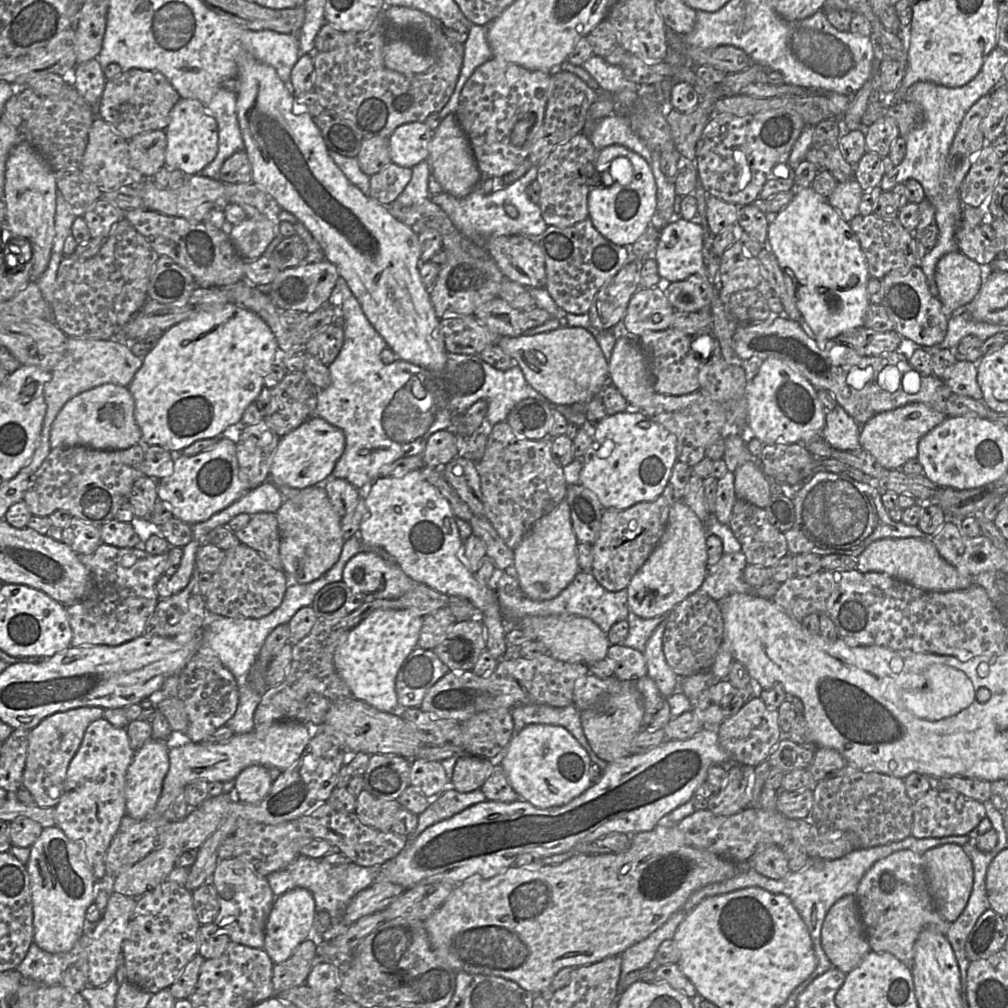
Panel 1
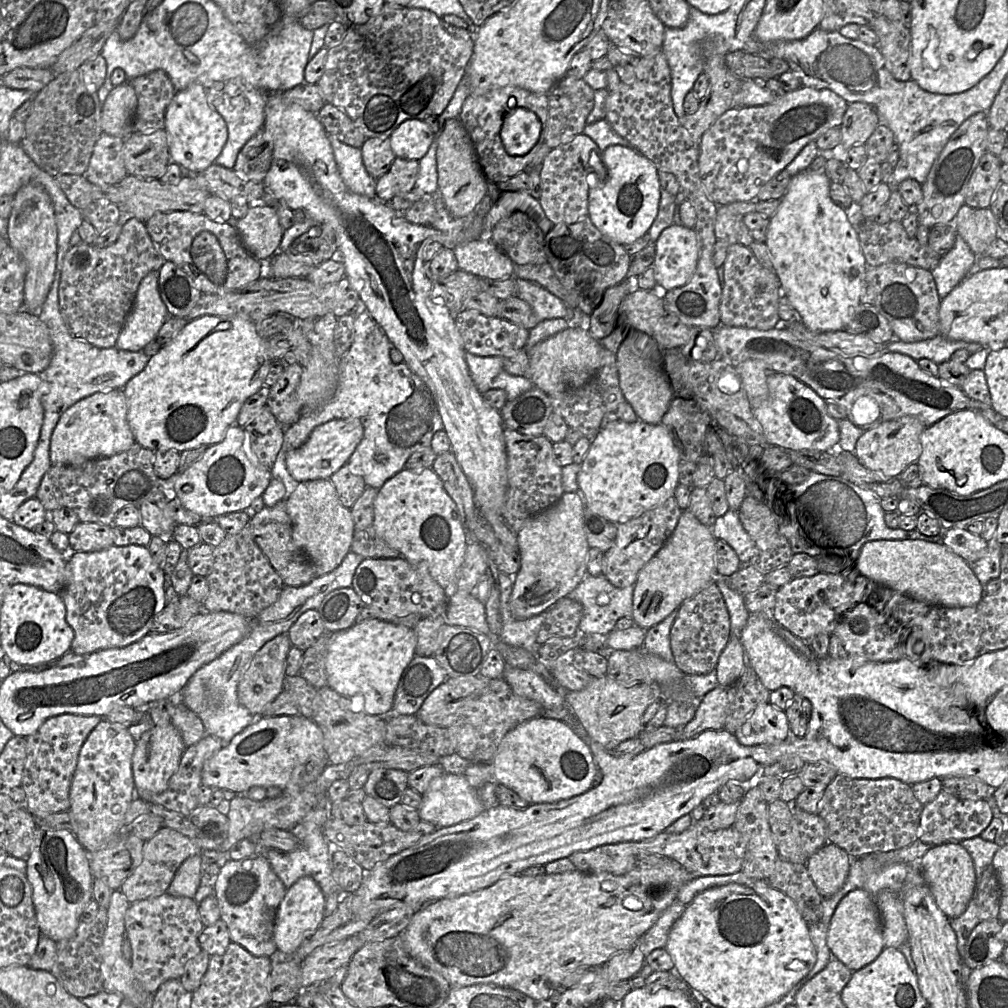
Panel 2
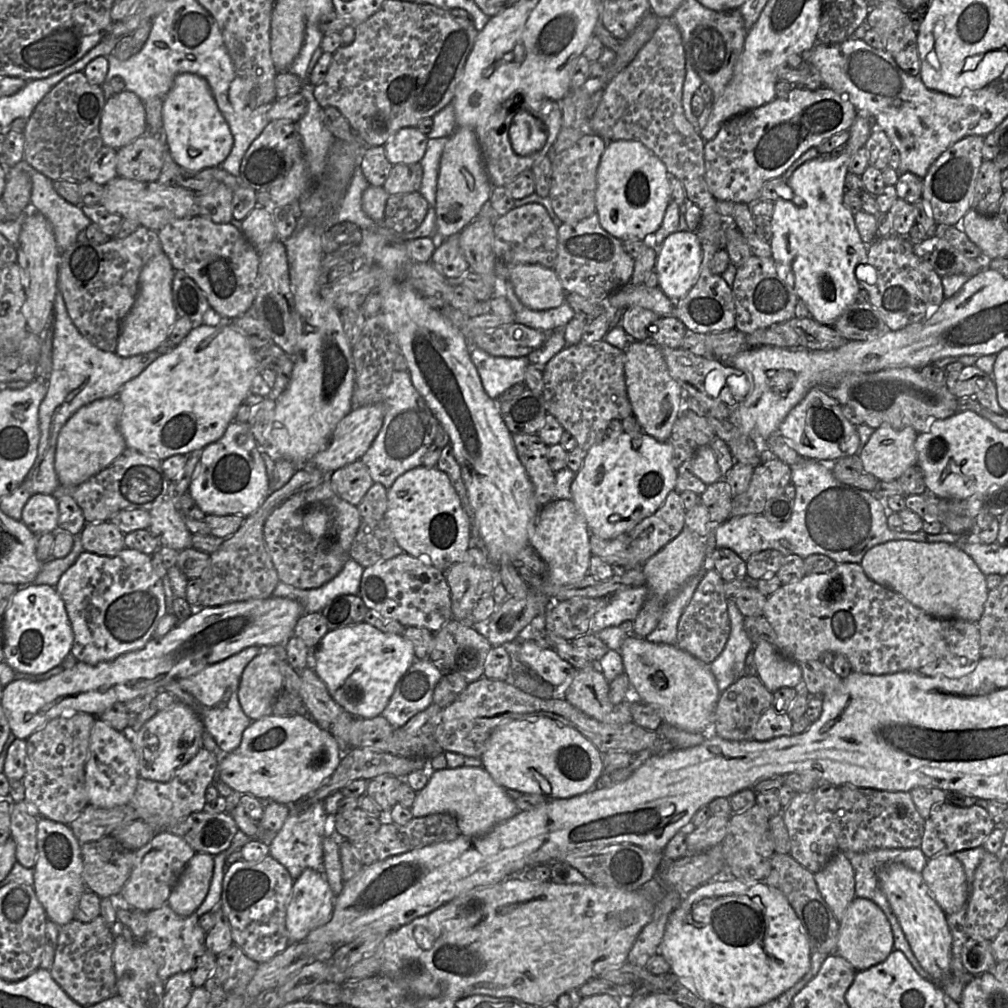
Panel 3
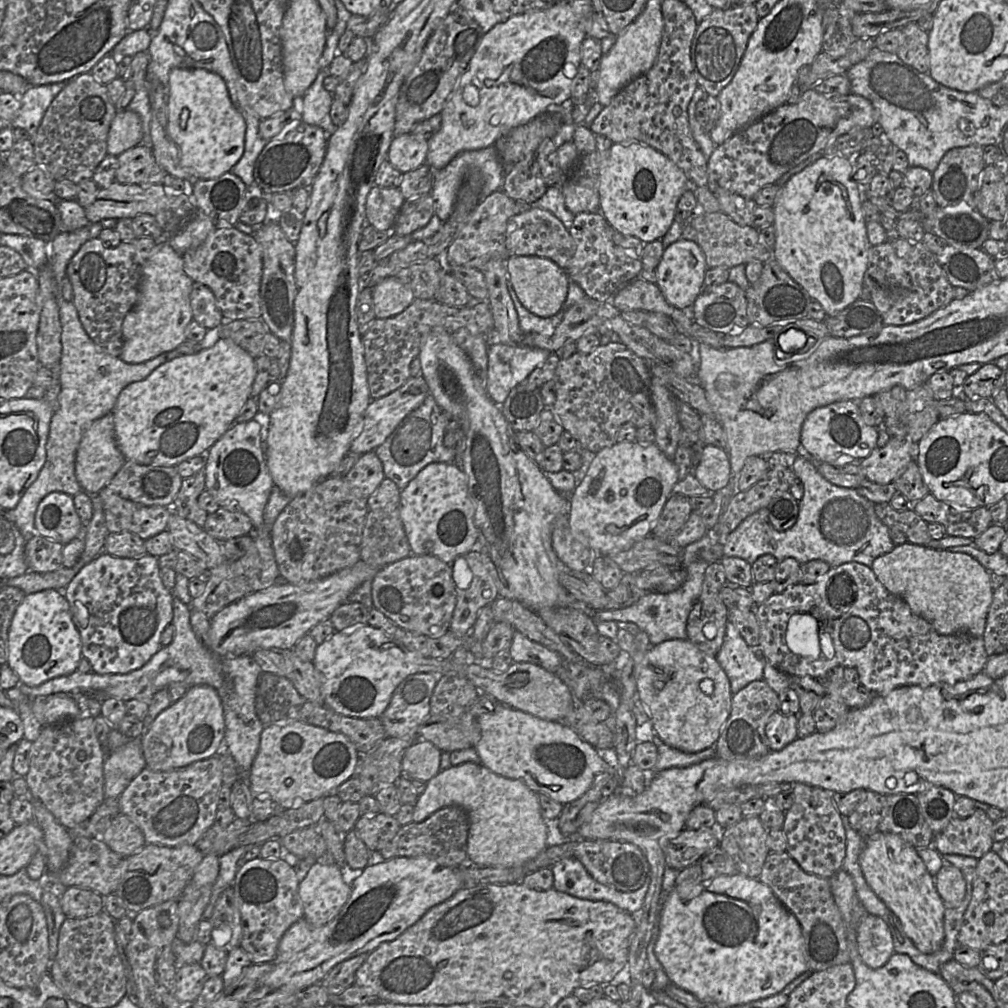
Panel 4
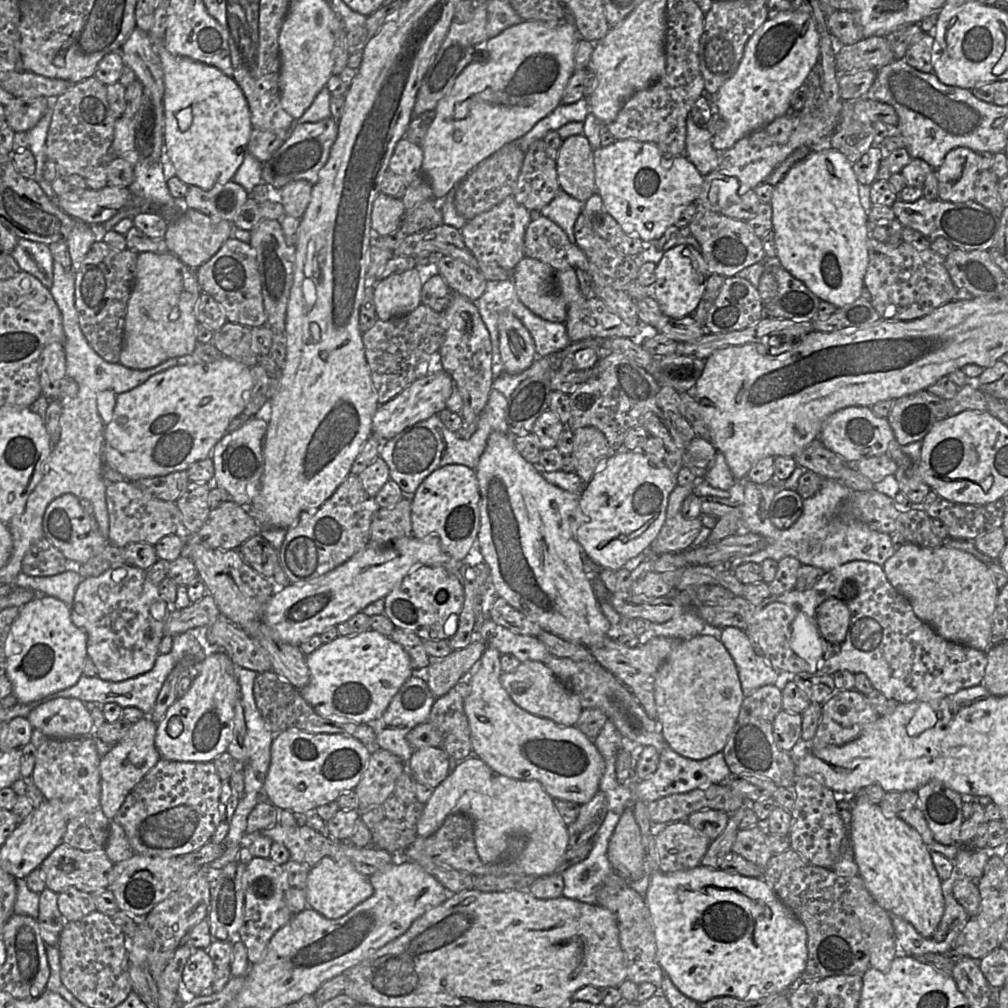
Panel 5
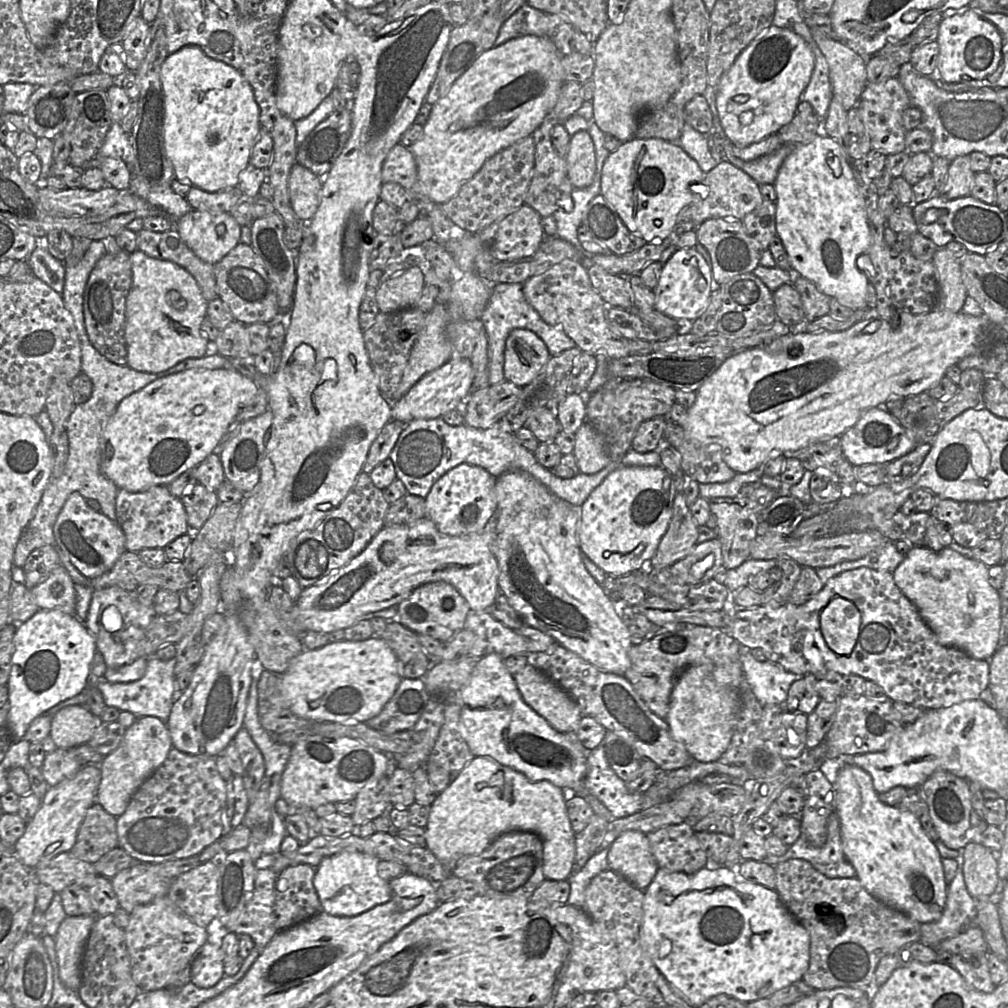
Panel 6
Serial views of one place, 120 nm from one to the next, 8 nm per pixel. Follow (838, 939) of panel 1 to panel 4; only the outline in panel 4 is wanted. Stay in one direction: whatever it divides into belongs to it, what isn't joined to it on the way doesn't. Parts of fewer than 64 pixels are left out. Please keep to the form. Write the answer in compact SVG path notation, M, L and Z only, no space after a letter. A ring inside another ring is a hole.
M868 914L860 923L856 938L861 959L870 968L884 966L894 953L890 930L878 916Z

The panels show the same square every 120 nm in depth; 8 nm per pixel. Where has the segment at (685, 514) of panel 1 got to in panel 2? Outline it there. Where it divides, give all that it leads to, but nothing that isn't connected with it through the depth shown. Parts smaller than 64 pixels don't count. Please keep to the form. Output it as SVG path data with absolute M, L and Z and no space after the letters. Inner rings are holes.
M688 510L682 511L672 535L637 575L632 604L635 624L646 630L653 627L699 590L717 581L715 541L709 527L700 523Z

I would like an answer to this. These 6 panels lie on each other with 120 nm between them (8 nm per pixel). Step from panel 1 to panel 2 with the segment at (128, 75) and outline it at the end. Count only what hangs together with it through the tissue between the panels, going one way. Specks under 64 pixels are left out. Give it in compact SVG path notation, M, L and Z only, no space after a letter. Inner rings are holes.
M155 70L128 83L137 96L132 133L164 130L166 109L176 94L168 75L163 70Z

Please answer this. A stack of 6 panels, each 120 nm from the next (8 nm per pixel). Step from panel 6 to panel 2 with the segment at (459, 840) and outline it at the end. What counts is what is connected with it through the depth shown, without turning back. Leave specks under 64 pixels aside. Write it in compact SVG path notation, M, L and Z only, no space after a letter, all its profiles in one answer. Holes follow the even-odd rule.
M444 772L441 776L434 778L426 792L422 794L422 802L417 809L420 819L441 828L478 816L486 808L477 796L477 789L470 786L464 775Z

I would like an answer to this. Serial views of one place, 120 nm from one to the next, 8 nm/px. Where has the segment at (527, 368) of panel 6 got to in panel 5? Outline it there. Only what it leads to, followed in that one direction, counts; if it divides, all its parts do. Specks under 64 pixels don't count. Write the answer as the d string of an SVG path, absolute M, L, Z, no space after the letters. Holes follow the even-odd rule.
M503 312L497 321L501 359L506 372L519 374L538 357L534 341L523 323Z

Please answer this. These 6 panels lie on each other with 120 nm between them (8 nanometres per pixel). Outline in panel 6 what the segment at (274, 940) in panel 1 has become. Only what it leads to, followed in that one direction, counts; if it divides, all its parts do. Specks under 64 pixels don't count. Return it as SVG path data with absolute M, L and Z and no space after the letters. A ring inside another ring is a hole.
M342 851L325 857L316 867L313 879L322 911L333 916L356 916L388 902L392 891L389 880L381 878L378 874L379 860L375 856L357 851Z

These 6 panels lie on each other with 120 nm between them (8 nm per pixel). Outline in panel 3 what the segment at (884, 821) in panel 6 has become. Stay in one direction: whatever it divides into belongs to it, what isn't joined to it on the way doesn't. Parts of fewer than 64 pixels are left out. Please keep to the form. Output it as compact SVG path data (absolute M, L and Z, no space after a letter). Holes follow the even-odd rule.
M889 863L878 869L878 880L912 952L932 977L933 984L942 989L942 982L949 978L951 960L951 933L946 915L930 894L921 873L901 863Z

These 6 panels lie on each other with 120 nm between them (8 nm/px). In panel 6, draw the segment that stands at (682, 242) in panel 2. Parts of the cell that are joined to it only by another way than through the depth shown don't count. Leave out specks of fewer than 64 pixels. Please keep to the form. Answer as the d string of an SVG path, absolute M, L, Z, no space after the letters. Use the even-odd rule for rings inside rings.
M694 248L677 249L663 264L658 284L654 289L654 309L678 321L678 326L699 318L708 307L713 291L712 267Z

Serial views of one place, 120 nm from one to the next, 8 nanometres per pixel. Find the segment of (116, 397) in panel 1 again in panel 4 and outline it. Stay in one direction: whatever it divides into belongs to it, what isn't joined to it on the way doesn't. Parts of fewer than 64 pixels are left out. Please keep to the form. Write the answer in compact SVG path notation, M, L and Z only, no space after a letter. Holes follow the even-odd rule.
M108 413L92 422L83 433L79 443L76 452L75 475L82 491L89 495L98 494L112 480L125 461L116 445L113 415Z

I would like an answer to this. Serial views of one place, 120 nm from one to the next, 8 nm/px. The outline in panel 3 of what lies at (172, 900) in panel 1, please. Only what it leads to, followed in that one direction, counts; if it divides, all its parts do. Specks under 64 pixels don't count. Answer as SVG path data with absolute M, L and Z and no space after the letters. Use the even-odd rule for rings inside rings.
M119 897L116 917L131 929L134 940L147 949L157 966L159 978L164 982L175 973L190 971L196 958L206 949L206 932L199 925L199 916L195 912L181 916L168 903L149 911L132 909Z

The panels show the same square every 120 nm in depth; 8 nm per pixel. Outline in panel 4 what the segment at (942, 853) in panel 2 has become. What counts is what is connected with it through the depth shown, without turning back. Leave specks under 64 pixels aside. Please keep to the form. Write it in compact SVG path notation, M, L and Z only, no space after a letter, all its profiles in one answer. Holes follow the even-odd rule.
M944 860L934 876L934 884L944 907L957 907L965 897L966 883L961 871Z

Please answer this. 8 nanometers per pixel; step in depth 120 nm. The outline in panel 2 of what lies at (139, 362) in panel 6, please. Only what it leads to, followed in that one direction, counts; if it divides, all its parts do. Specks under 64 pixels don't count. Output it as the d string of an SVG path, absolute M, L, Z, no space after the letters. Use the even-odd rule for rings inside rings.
M152 271L139 284L131 312L118 336L116 347L138 352L154 340L169 313L159 293L159 272Z

